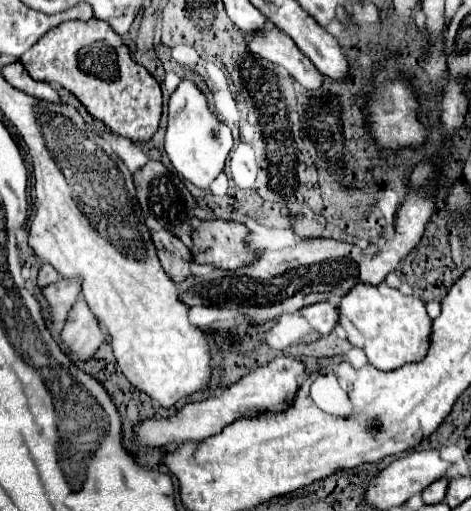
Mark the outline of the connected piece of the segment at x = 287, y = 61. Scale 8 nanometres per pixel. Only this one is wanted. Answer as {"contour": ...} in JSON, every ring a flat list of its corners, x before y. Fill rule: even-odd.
{"contour":[[271,28,269,32,253,36,249,48,253,54,283,66,307,90,317,90,323,86,323,74,315,68,313,62,307,60,305,54,301,54,295,42,281,30]]}

